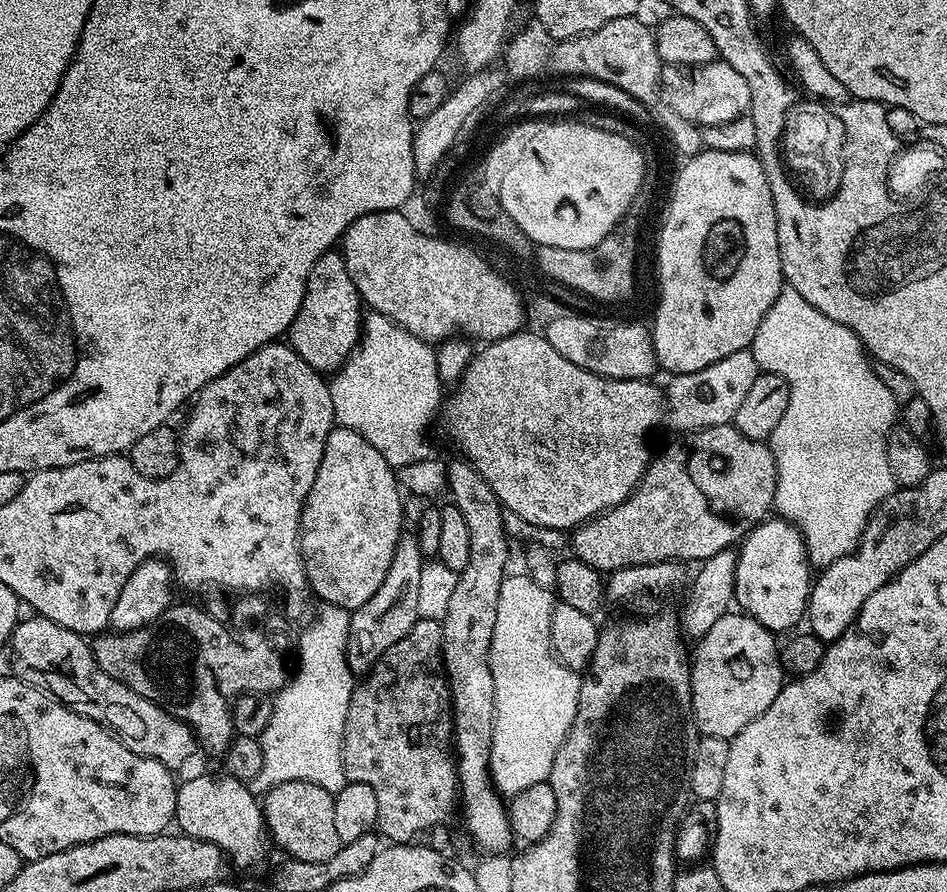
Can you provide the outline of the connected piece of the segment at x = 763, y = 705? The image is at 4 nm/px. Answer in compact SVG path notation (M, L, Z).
M729 610L710 626L690 656L692 717L700 736L731 742L758 714L766 714L770 702L784 689L786 673L780 665L777 637L753 616Z

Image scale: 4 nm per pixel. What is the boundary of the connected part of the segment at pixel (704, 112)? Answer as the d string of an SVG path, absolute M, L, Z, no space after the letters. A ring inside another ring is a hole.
M723 62L698 64L691 71L685 70L680 66L672 66L663 73L662 80L667 87L668 84L672 87L671 111L676 112L679 116L686 118L697 126L728 124L732 120L737 120L740 116L745 115L752 106L752 95L750 94L750 86L746 82L746 78L742 78L742 74L738 74L738 70L734 70L734 66Z

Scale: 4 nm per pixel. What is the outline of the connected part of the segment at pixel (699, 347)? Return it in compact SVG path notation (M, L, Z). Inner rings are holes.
M705 147L698 155L689 156L683 161L680 173L672 184L672 197L668 200L668 213L664 216L664 225L660 228L660 241L656 244L656 268L660 271L660 305L656 308L656 317L650 320L650 331L656 363L668 374L693 372L702 370L722 358L735 352L751 349L752 339L758 334L758 326L768 312L768 308L778 298L781 288L785 287L784 271L780 265L778 250L778 222L774 210L774 198L770 194L770 182L766 178L766 170L755 151L720 150Z

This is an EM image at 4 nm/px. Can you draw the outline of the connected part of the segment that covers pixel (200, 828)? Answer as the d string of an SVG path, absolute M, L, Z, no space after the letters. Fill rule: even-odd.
M227 774L192 776L176 789L174 824L183 835L210 842L224 851L225 857L240 868L252 868L264 860L270 837L264 827L264 811L249 785Z

